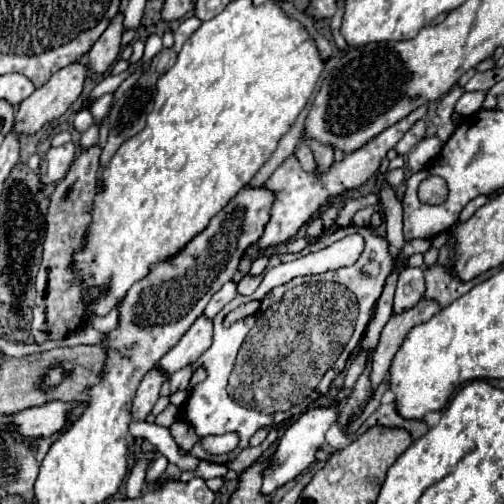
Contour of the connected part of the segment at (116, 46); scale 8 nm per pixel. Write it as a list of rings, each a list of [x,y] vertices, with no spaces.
[[[119,10],[119,14],[111,20],[107,30],[93,44],[93,48],[89,50],[89,54],[85,58],[85,60],[89,60],[89,68],[91,68],[93,76],[103,74],[117,60],[117,56],[121,52],[121,34],[123,34],[123,10]]]

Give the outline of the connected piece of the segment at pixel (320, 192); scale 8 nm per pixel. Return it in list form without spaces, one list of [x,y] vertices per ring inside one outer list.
[[[421,106],[417,110],[413,110],[405,120],[399,120],[397,124],[393,124],[393,128],[387,128],[385,132],[381,132],[381,136],[373,138],[369,144],[365,144],[365,148],[359,148],[357,152],[351,152],[345,156],[343,162],[335,162],[331,166],[329,172],[321,174],[319,170],[315,170],[313,174],[305,172],[299,164],[299,160],[295,156],[289,156],[273,174],[271,178],[265,182],[267,188],[275,190],[277,198],[273,202],[273,208],[271,208],[271,220],[269,224],[265,226],[265,232],[259,240],[259,248],[271,248],[271,246],[277,246],[281,242],[287,242],[291,236],[297,234],[297,230],[301,226],[305,226],[311,216],[327,204],[329,198],[335,198],[339,194],[343,194],[345,190],[351,190],[351,188],[357,188],[361,186],[363,182],[367,182],[373,174],[377,174],[379,170],[379,164],[381,160],[385,158],[385,154],[389,152],[389,148],[395,148],[395,144],[403,138],[403,134],[421,118],[425,118],[427,114],[427,108]]]

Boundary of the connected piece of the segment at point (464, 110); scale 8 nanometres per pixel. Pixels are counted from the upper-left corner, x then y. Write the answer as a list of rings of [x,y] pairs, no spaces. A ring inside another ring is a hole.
[[[465,92],[459,102],[455,104],[455,112],[463,114],[463,116],[471,116],[481,108],[481,102],[485,100],[483,92]]]

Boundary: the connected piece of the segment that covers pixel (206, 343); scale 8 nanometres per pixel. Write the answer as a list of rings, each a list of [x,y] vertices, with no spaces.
[[[199,316],[193,322],[193,328],[189,328],[189,332],[185,332],[185,336],[177,342],[177,346],[173,346],[161,360],[159,360],[159,368],[165,370],[165,374],[173,374],[183,366],[193,364],[213,342],[213,320],[207,316]]]

